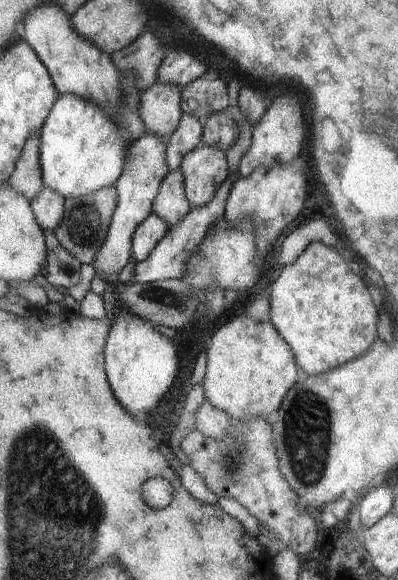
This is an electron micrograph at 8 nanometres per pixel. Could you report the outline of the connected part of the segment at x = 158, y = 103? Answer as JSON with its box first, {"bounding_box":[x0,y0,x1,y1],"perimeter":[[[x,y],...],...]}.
{"bounding_box":[139,84,184,140],"perimeter":[[[155,84],[139,93],[139,114],[146,132],[169,140],[179,128],[184,112],[181,108],[182,88],[170,84]]]}

